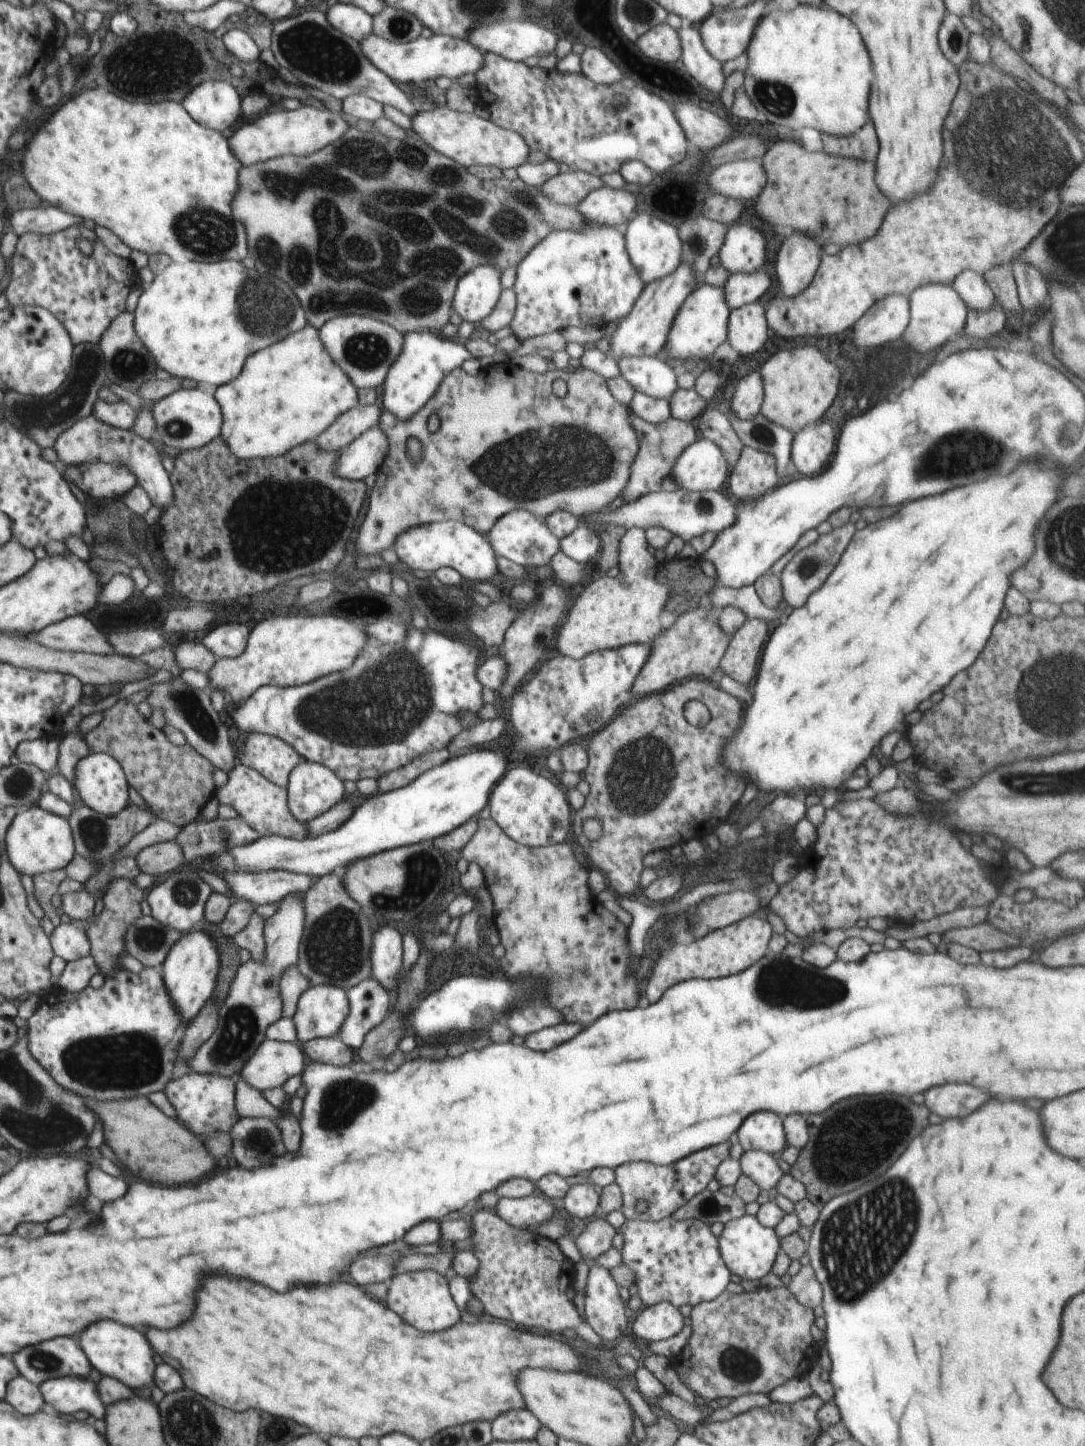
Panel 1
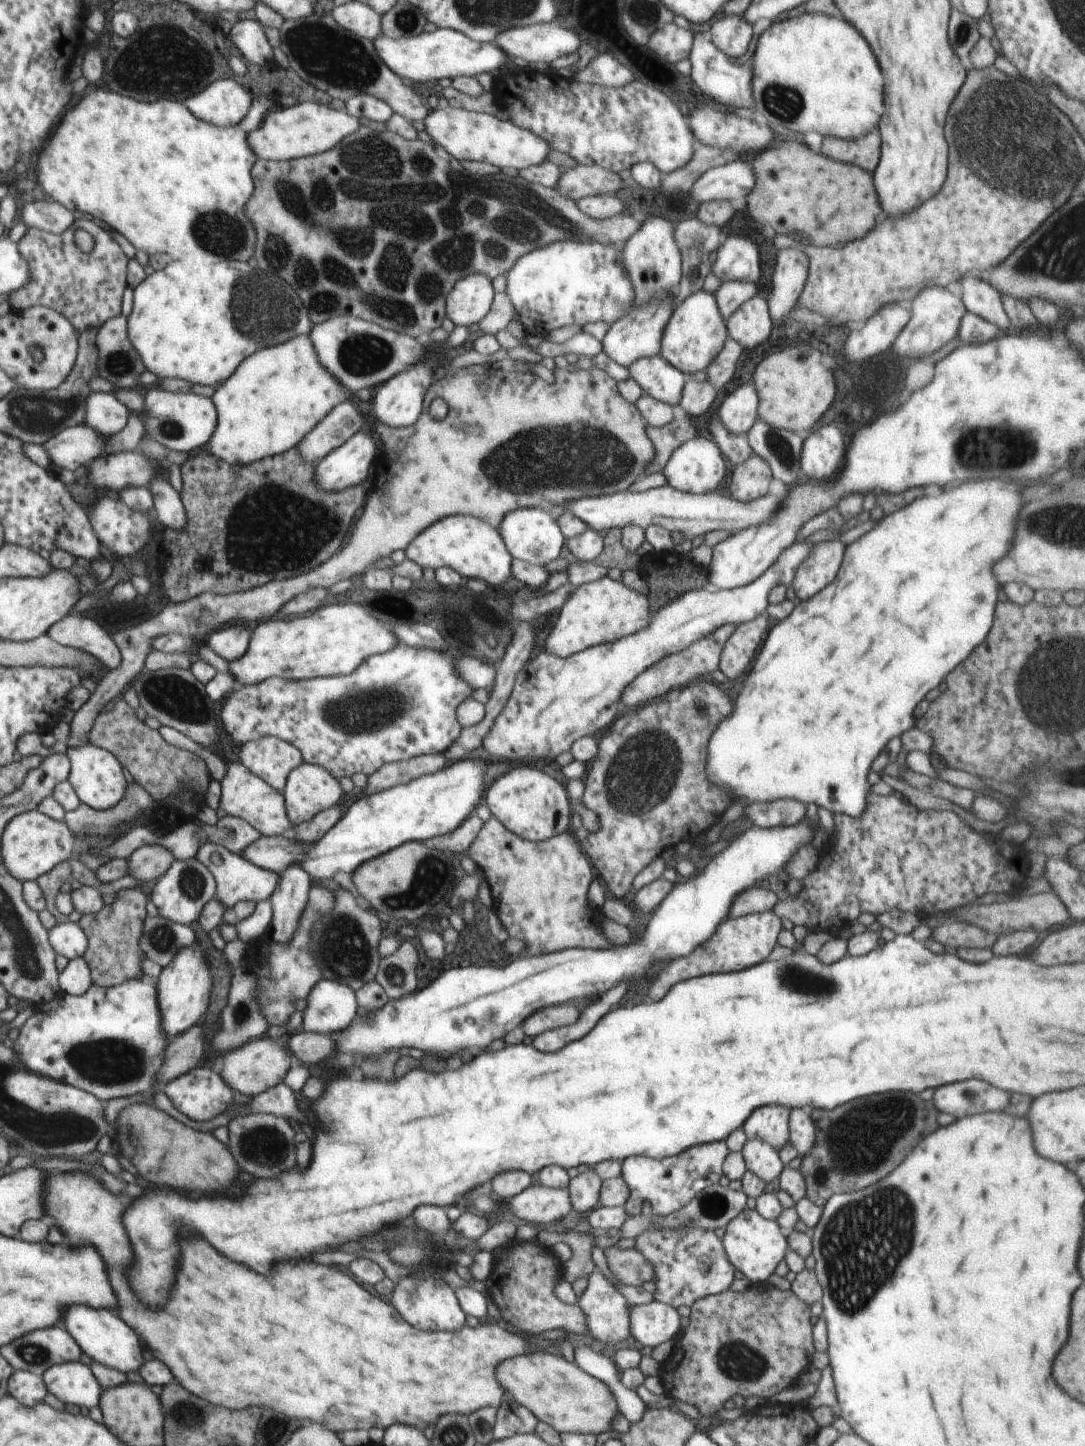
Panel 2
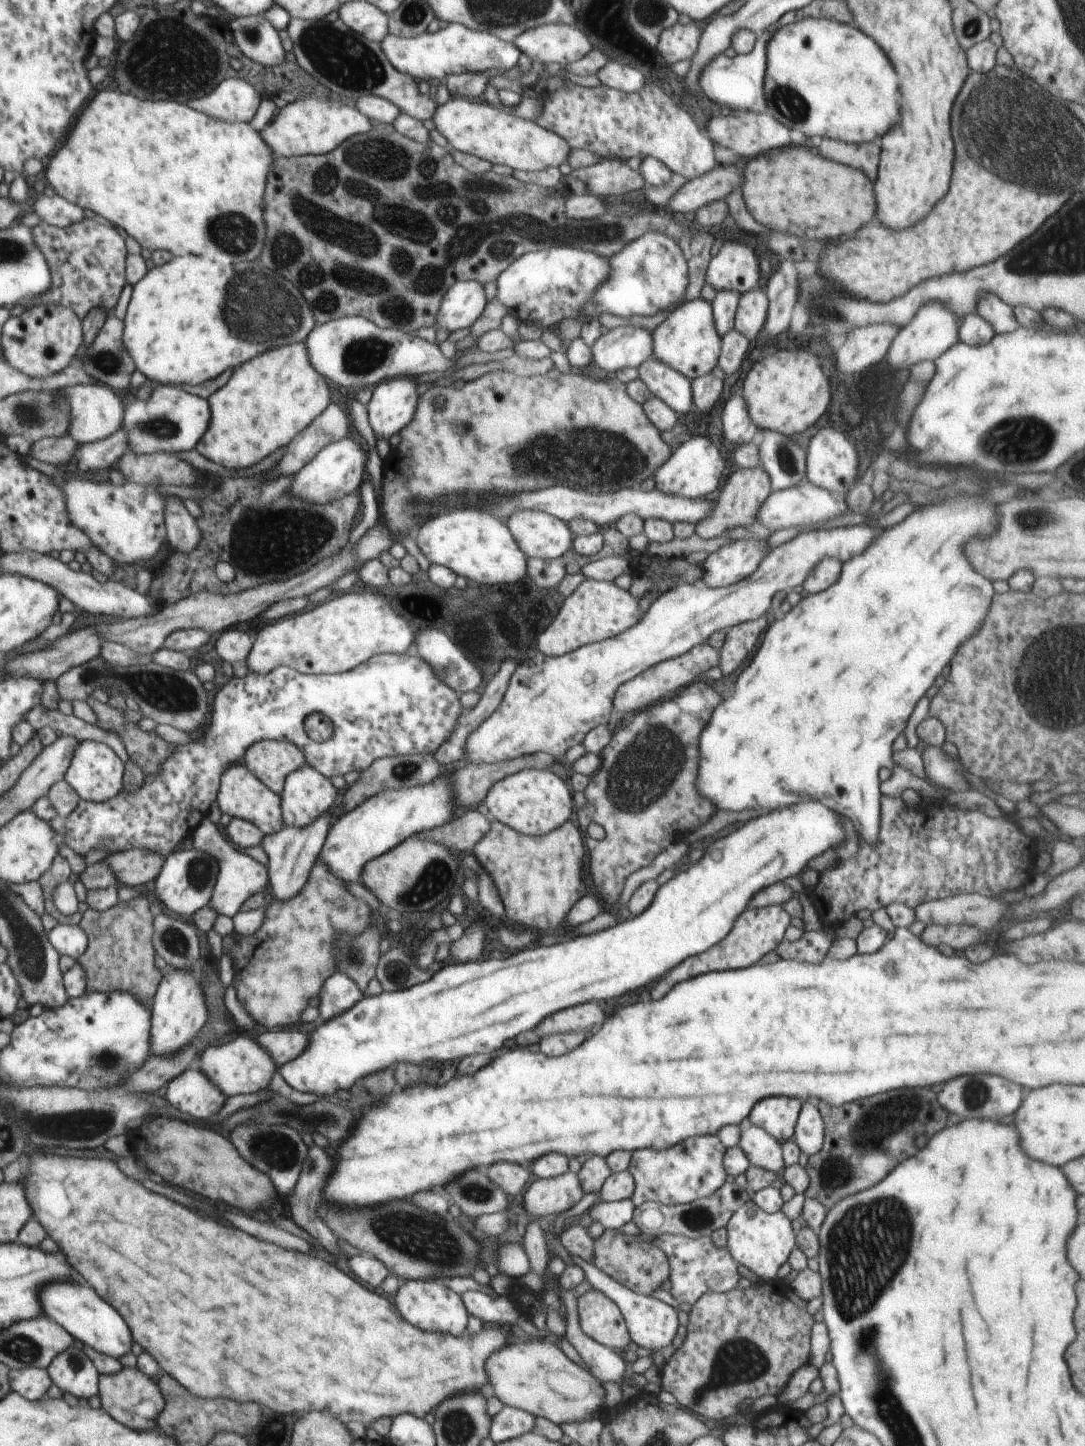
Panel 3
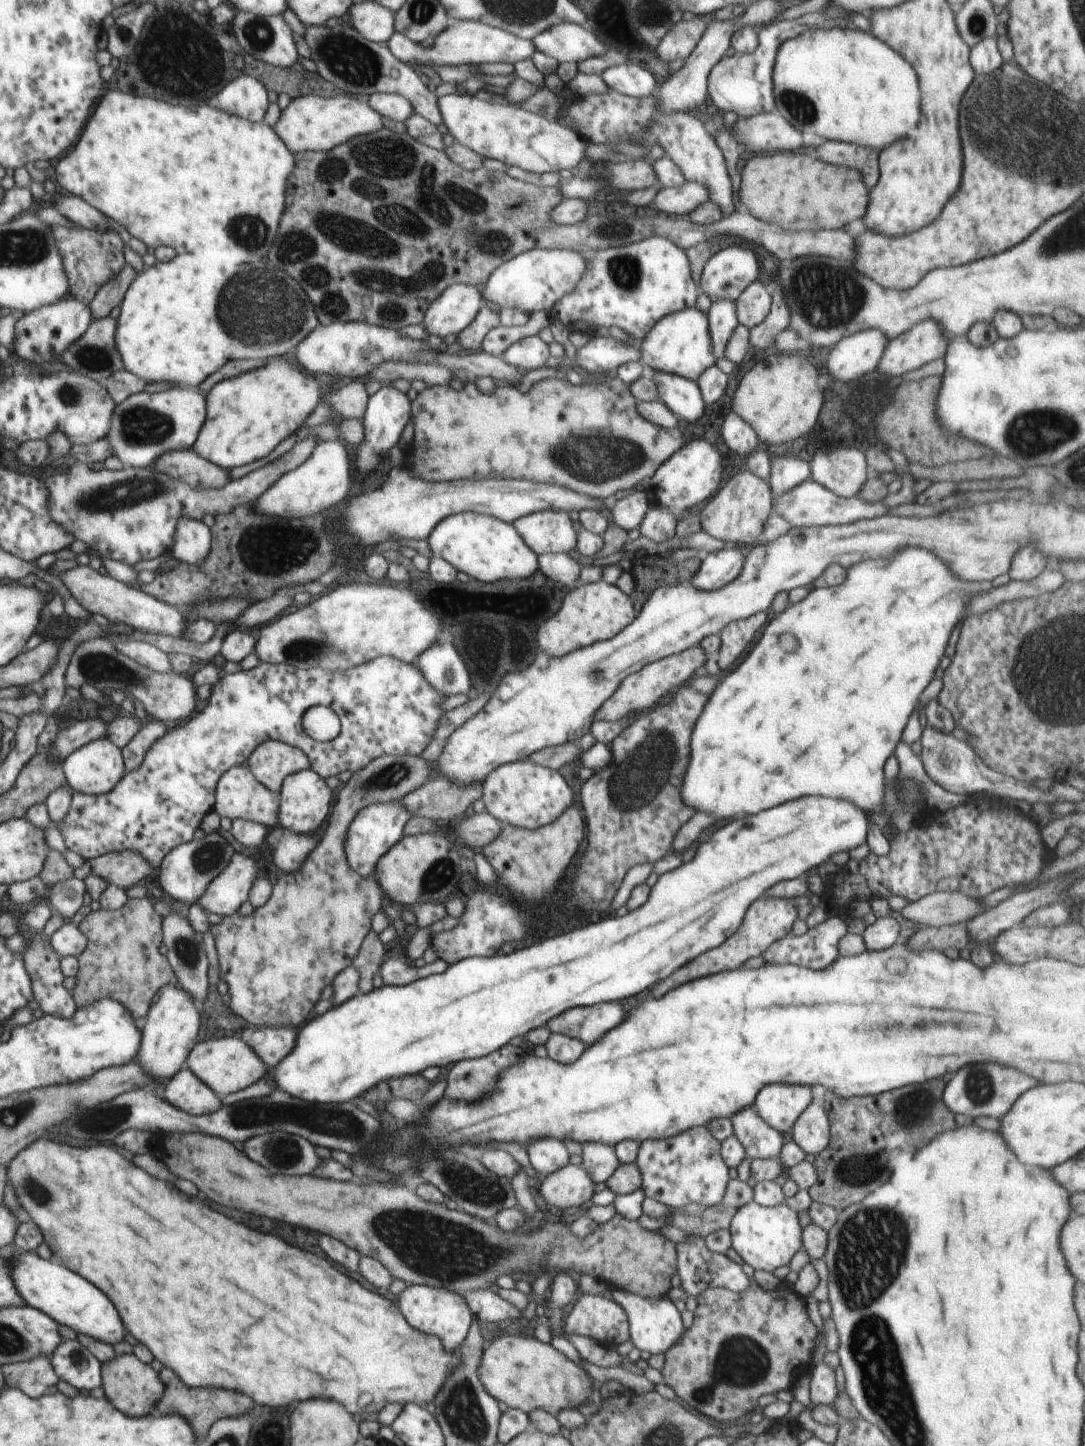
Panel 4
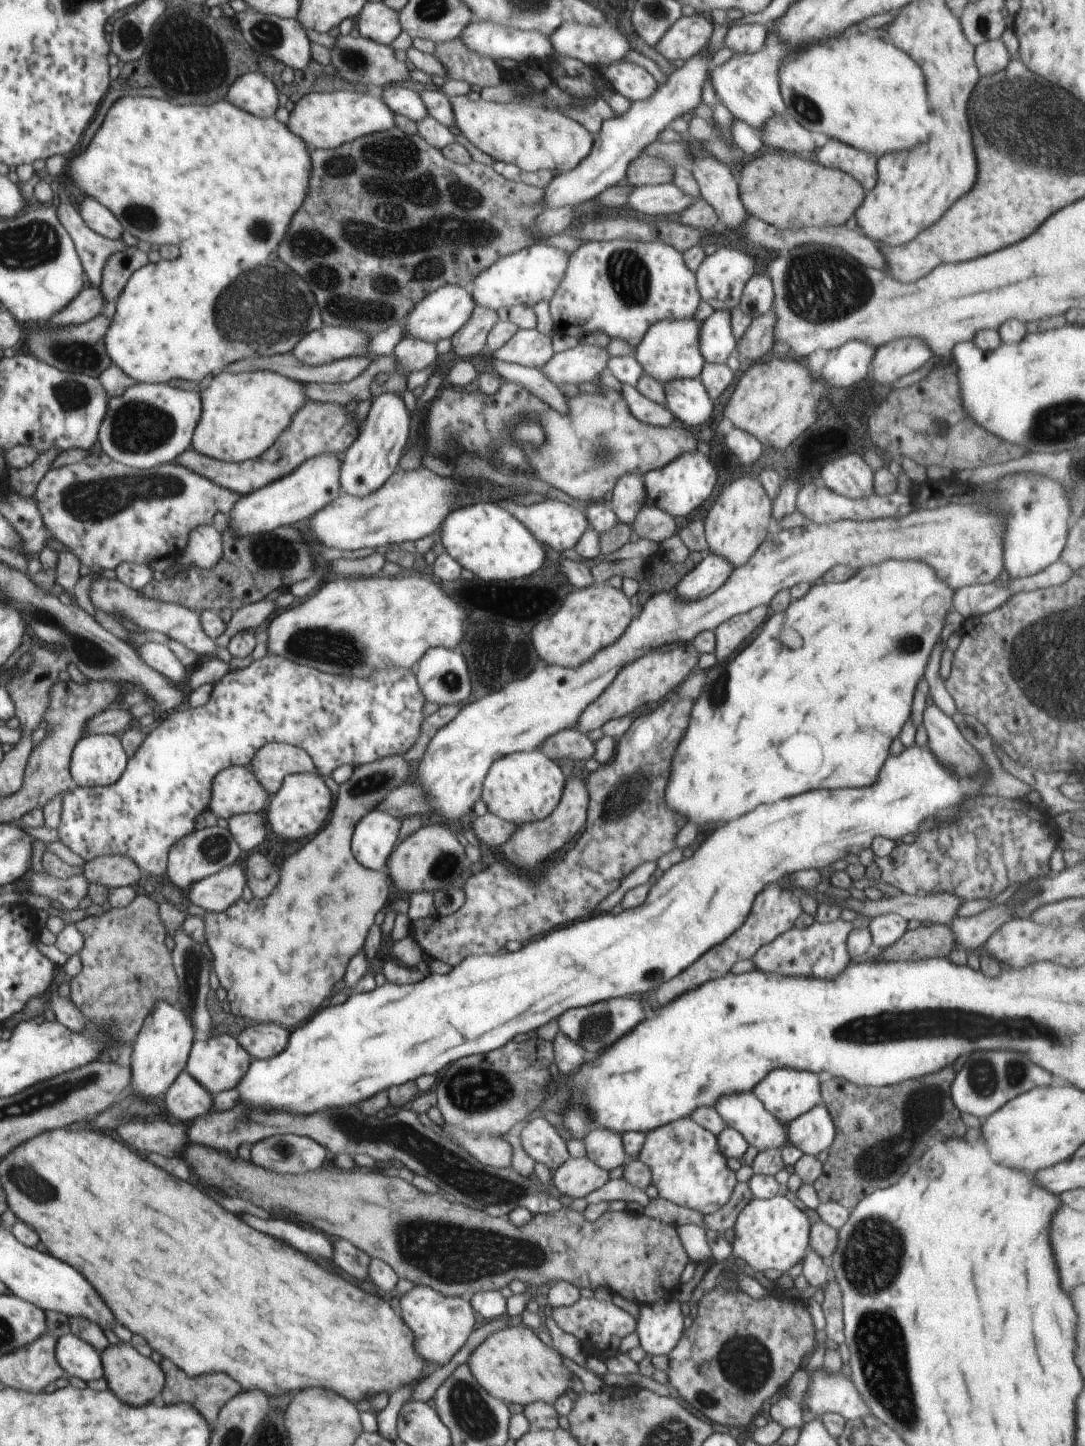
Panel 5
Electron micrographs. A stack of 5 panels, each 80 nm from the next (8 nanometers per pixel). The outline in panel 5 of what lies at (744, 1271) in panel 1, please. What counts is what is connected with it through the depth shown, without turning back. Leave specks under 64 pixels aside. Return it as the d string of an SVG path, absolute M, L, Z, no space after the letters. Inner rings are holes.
M787 1195L768 1200L752 1199L737 1216L734 1242L731 1243L732 1259L742 1258L755 1271L790 1270L806 1254L809 1246L811 1224L807 1215Z

